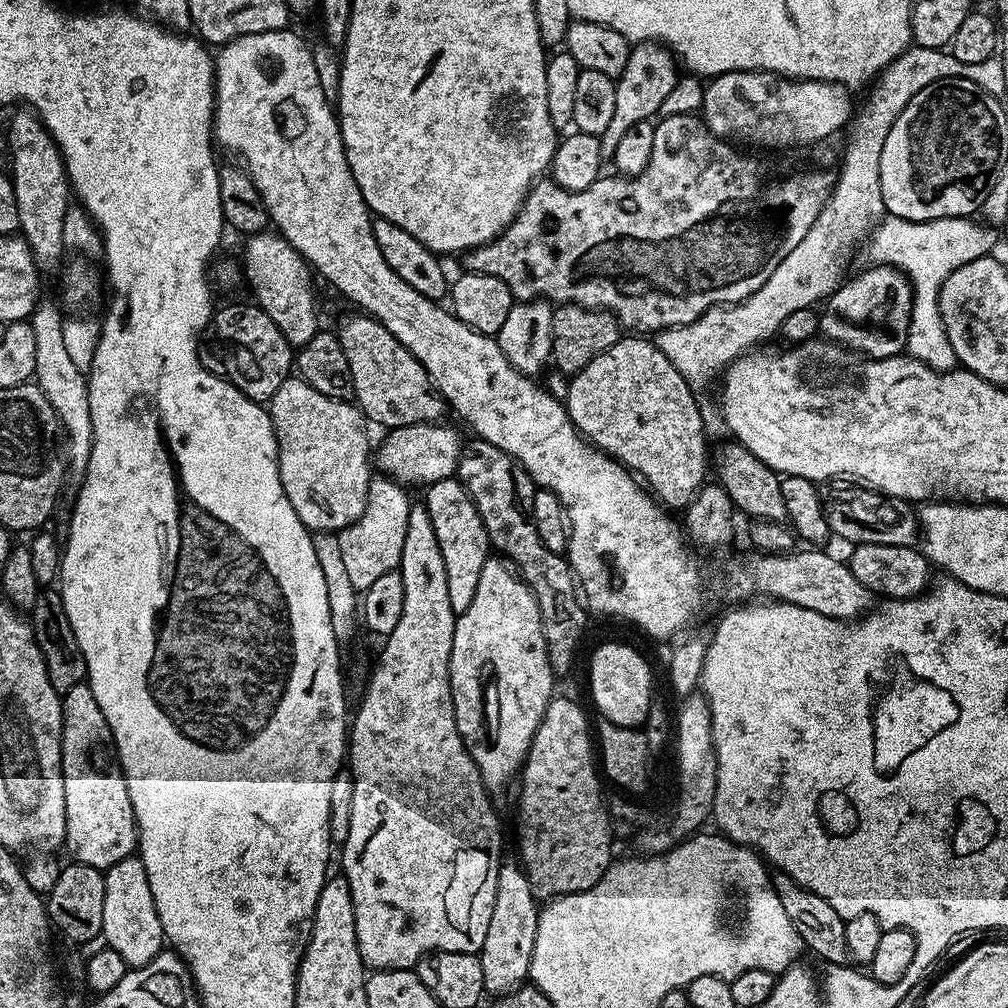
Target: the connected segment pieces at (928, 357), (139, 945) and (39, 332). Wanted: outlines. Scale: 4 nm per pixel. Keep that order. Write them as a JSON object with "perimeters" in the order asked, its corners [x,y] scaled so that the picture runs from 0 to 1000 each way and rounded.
{"perimeters":[[[[878,213],[860,239],[866,263],[879,262],[896,270],[905,284],[905,313],[901,316],[899,349],[907,357],[914,357],[930,369],[938,369],[949,364],[950,358],[937,330],[931,308],[931,292],[935,280],[946,272],[958,260],[979,254],[988,242],[987,225],[964,216],[943,214],[934,218],[896,218]]],[[[130,849],[104,864],[105,890],[102,896],[100,927],[105,929],[107,939],[113,941],[127,958],[140,960],[162,943],[164,938],[160,912],[157,911],[149,886],[148,871],[138,850]]],[[[47,296],[41,297],[36,303],[36,307],[32,309],[30,320],[34,327],[34,344],[35,354],[34,363],[36,371],[34,380],[42,387],[42,391],[46,391],[46,395],[50,399],[50,403],[54,403],[54,411],[58,411],[60,416],[60,424],[63,426],[65,434],[65,443],[67,445],[67,458],[72,469],[81,470],[87,464],[87,455],[89,454],[89,446],[91,445],[91,416],[89,415],[89,395],[87,394],[87,379],[85,370],[77,367],[77,363],[73,363],[73,358],[69,355],[69,350],[65,348],[65,335],[63,334],[63,318],[64,311],[60,311],[60,306],[52,298]]]]}

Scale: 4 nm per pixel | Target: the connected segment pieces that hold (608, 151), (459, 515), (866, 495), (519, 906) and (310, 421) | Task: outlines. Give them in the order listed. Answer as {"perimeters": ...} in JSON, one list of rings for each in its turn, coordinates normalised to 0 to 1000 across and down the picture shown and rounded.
{"perimeters":[[[[635,42],[624,51],[621,69],[610,76],[609,113],[605,116],[605,125],[601,125],[601,129],[594,134],[597,153],[601,157],[610,153],[610,146],[621,129],[638,119],[646,120],[652,114],[657,99],[672,81],[671,67],[673,68],[673,61],[670,55],[654,42]]],[[[449,474],[424,481],[425,488],[419,499],[431,518],[431,531],[435,533],[435,546],[438,546],[438,558],[442,558],[442,581],[446,585],[446,601],[455,609],[470,597],[470,585],[474,585],[474,573],[478,573],[478,562],[486,555],[486,541],[482,522],[470,502],[468,492],[455,475]]],[[[845,478],[838,479],[836,482],[838,484],[825,484],[829,482],[821,482],[815,488],[819,522],[826,533],[834,532],[835,535],[842,536],[842,541],[845,542],[850,540],[905,542],[910,539],[911,524],[907,519],[907,504],[902,497],[890,496],[888,492],[878,492],[875,488],[868,487],[860,482],[850,482]]],[[[501,852],[494,863],[494,883],[490,887],[490,907],[486,907],[482,935],[478,935],[474,945],[478,954],[481,985],[510,984],[525,971],[524,963],[530,946],[535,914],[534,892],[528,885],[523,867],[511,852]]],[[[287,372],[285,377],[272,387],[268,398],[270,422],[274,428],[274,438],[278,447],[278,477],[288,502],[296,510],[298,517],[307,528],[325,527],[335,529],[352,519],[364,502],[367,468],[367,444],[365,448],[365,425],[363,414],[352,400],[344,396],[327,395],[312,383],[308,383],[297,372]]]]}

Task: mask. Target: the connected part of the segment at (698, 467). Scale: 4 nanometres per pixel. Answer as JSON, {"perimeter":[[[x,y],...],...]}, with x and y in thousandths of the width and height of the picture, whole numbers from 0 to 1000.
{"perimeter":[[[623,331],[609,339],[605,347],[593,351],[589,359],[566,374],[563,381],[562,404],[571,428],[588,444],[595,445],[608,456],[614,456],[624,468],[634,473],[642,487],[660,505],[679,506],[699,479],[698,467],[704,464],[704,444],[698,441],[700,430],[694,410],[695,402],[690,401],[691,390],[665,359],[665,355],[661,355],[661,351],[657,351],[646,336],[635,331]]]}

